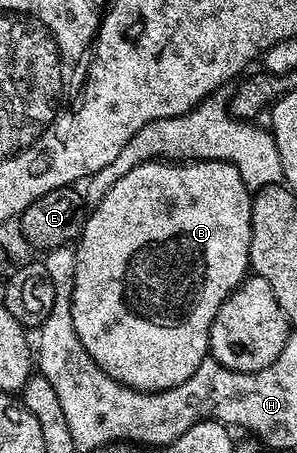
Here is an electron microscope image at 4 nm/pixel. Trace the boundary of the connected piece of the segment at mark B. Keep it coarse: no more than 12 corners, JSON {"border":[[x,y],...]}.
{"border":[[148,162],[90,209],[71,317],[181,386],[249,272],[235,165]]}

